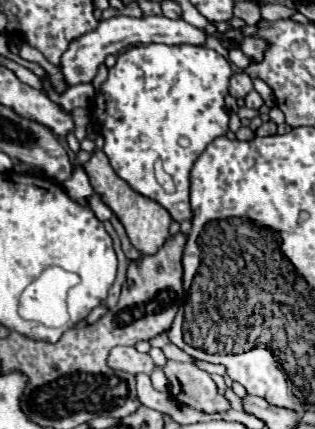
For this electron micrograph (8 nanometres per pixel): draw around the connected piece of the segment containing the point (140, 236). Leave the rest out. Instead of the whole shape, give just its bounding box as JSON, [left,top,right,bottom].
[83,149,171,255]

